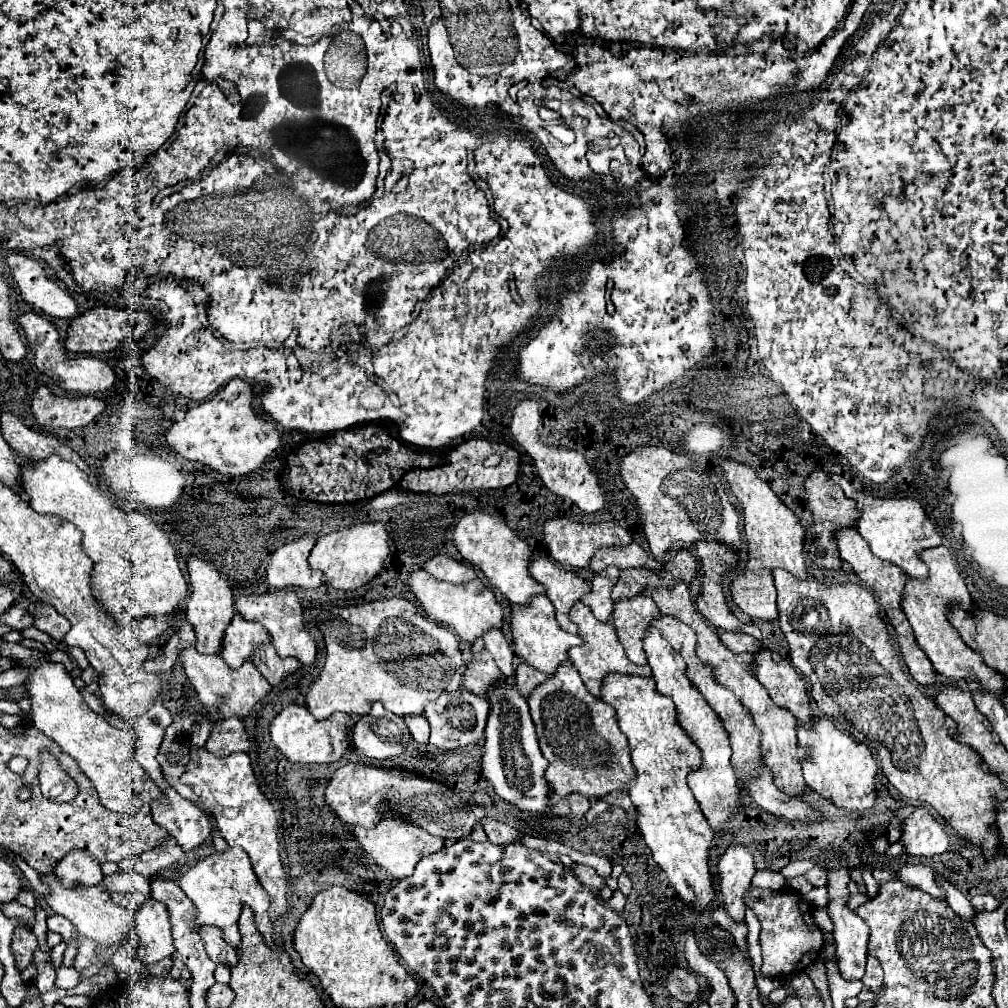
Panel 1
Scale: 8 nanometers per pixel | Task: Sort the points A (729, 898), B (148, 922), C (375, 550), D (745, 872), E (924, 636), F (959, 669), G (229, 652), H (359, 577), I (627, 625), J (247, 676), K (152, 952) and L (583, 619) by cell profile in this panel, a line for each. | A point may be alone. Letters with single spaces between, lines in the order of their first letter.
A D
B K
C H
E F
G
I
J
L

